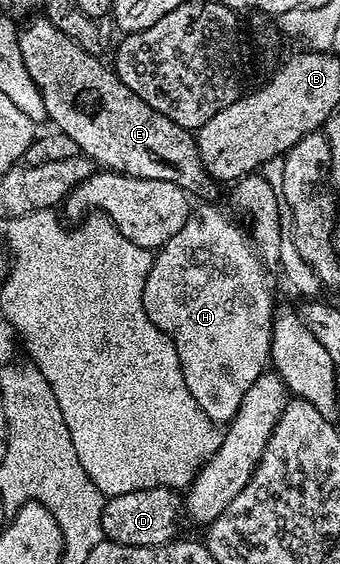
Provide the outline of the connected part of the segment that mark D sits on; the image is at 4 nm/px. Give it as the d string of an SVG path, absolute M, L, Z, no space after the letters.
M165 486L138 490L137 492L113 494L104 501L103 511L101 512L101 528L103 529L104 539L108 542L116 542L126 546L164 546L166 542L176 541L178 534L175 533L179 530L179 514L181 518L180 495Z

